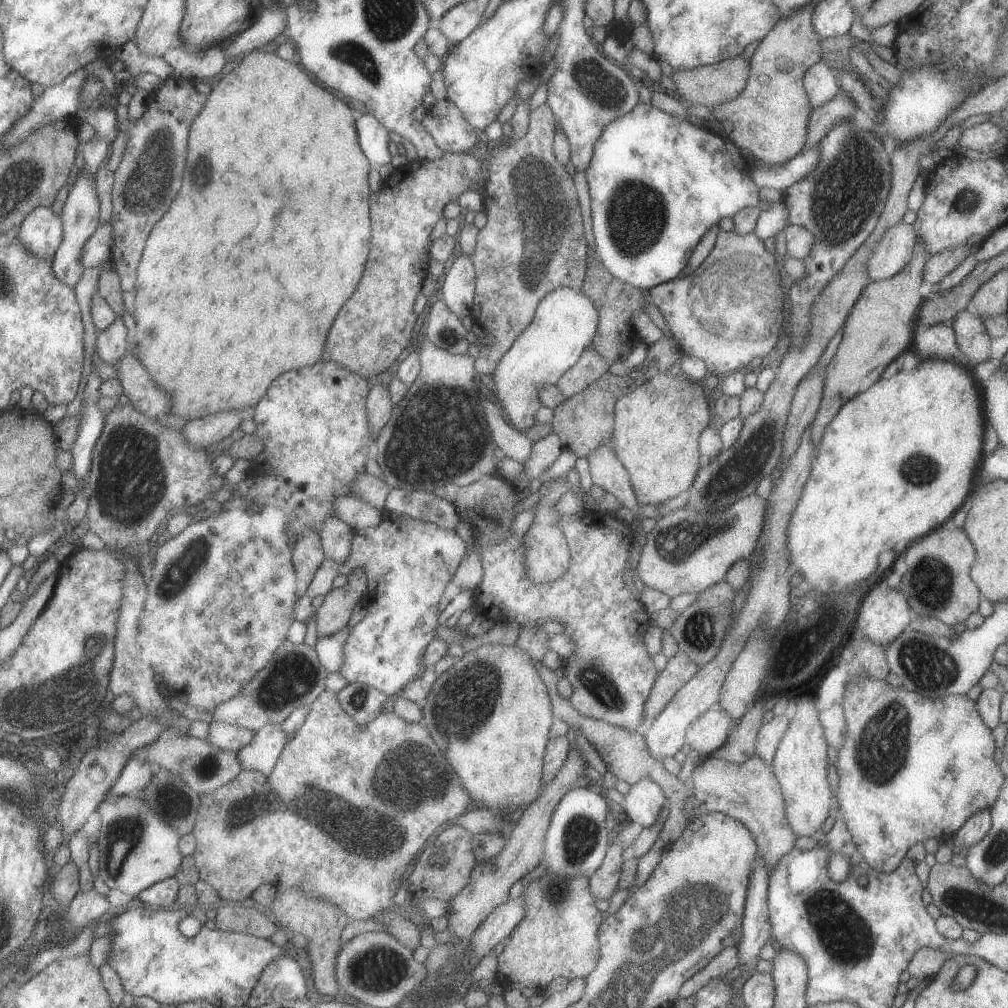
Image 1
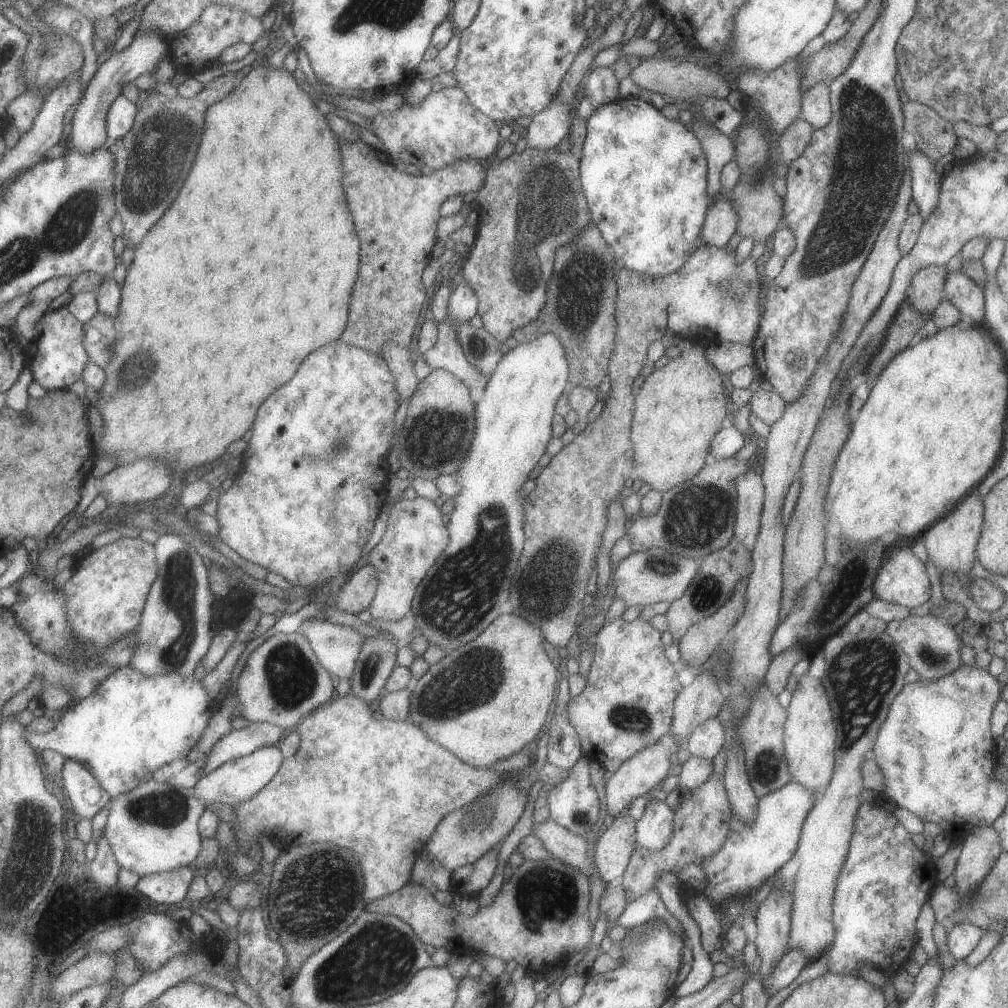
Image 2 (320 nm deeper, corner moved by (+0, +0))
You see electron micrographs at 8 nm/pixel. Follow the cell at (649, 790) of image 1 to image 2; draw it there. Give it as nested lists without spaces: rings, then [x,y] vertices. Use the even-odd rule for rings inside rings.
[[[652,799],[640,820],[636,821],[636,838],[640,847],[651,851],[665,847],[675,829],[675,812],[664,801]]]

